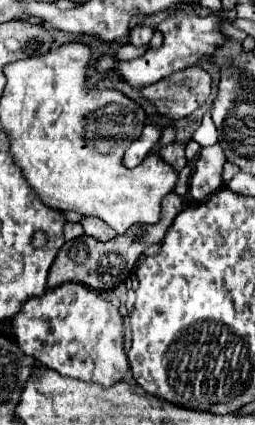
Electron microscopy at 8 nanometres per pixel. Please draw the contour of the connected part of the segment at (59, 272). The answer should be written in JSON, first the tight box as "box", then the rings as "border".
{"box":[47,193,183,291],"border":[[[171,193],[163,199],[161,203],[161,219],[155,225],[141,225],[137,223],[137,227],[129,227],[129,231],[125,231],[123,235],[113,237],[111,241],[97,241],[93,237],[81,235],[73,241],[67,241],[61,251],[57,253],[57,259],[53,261],[53,267],[49,269],[49,277],[47,277],[47,287],[59,287],[61,283],[67,281],[79,281],[95,291],[109,291],[115,289],[117,285],[121,285],[133,271],[135,263],[139,261],[139,257],[143,255],[143,251],[155,243],[161,243],[161,239],[165,237],[165,231],[171,227],[173,219],[181,213],[183,209],[183,197],[177,193]]]}

